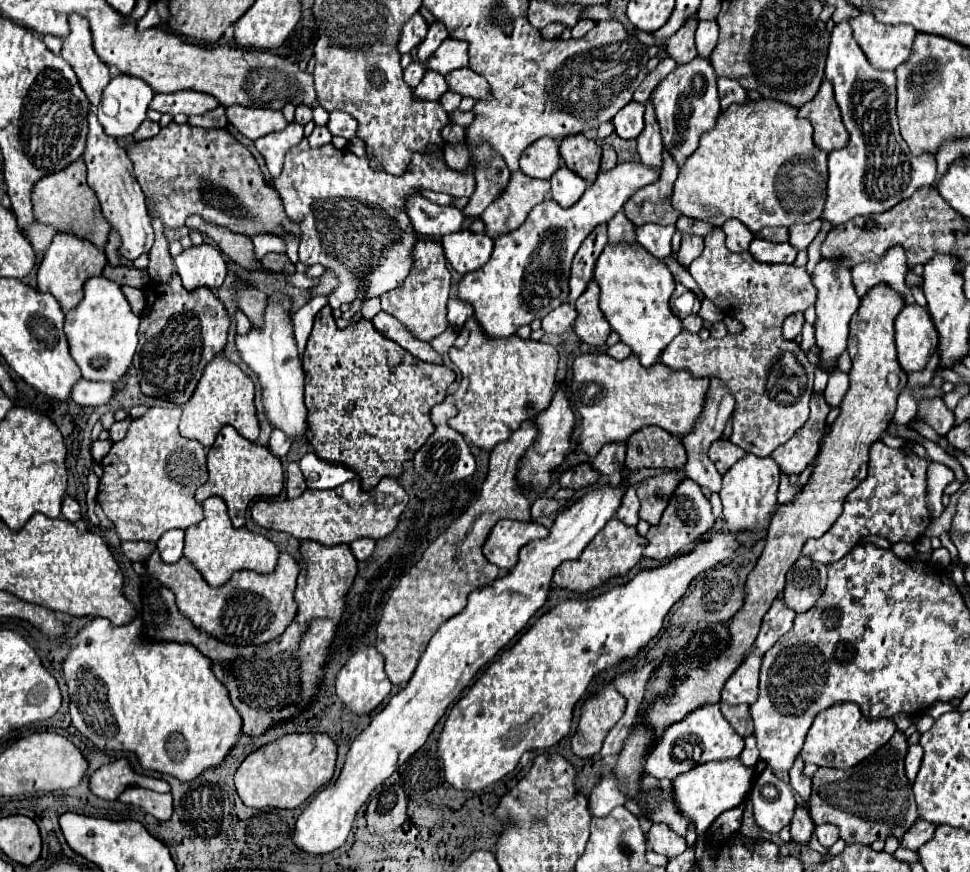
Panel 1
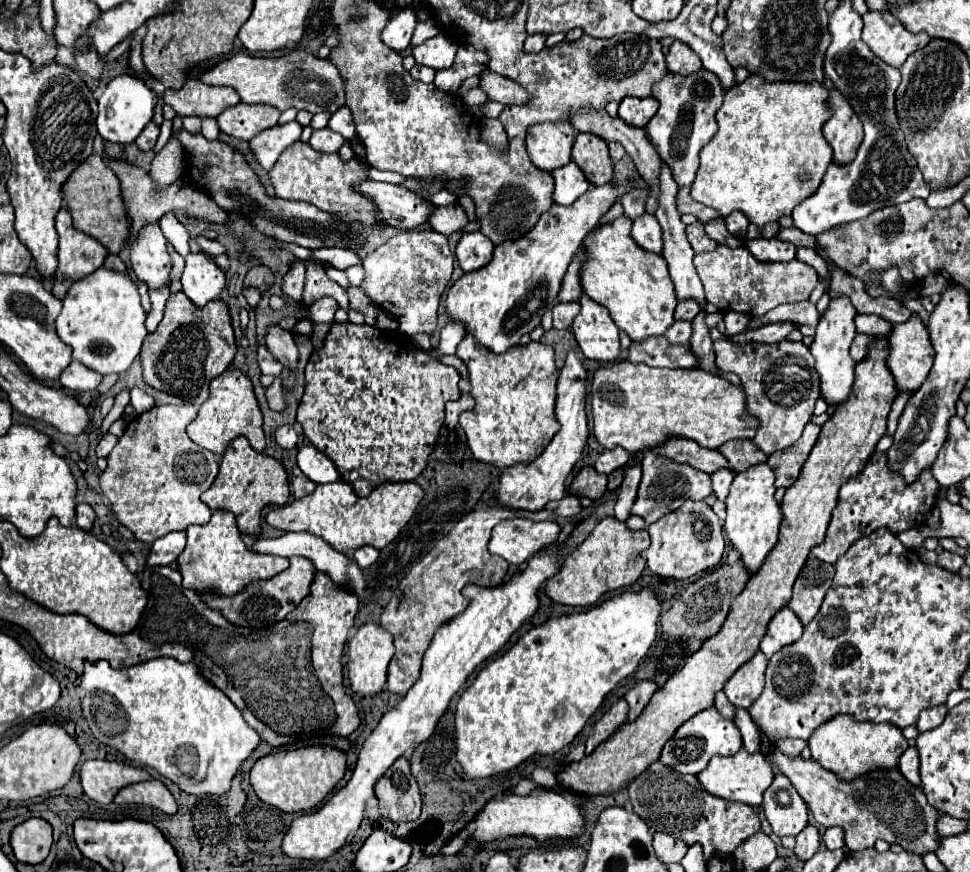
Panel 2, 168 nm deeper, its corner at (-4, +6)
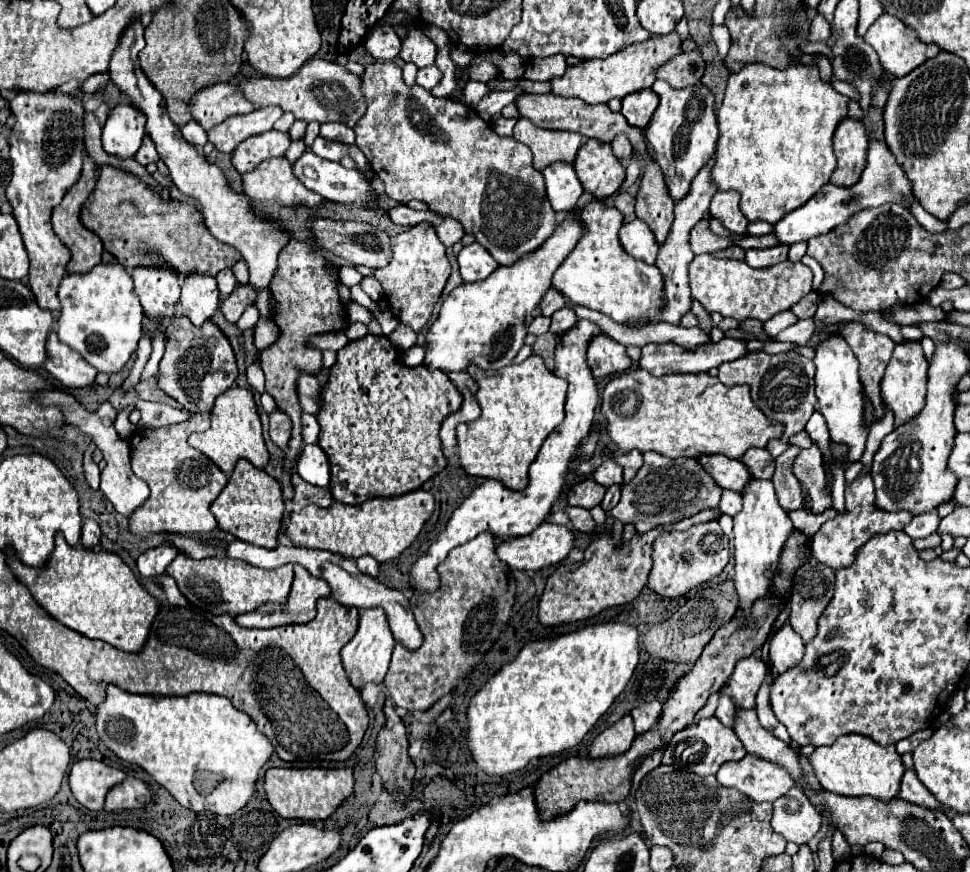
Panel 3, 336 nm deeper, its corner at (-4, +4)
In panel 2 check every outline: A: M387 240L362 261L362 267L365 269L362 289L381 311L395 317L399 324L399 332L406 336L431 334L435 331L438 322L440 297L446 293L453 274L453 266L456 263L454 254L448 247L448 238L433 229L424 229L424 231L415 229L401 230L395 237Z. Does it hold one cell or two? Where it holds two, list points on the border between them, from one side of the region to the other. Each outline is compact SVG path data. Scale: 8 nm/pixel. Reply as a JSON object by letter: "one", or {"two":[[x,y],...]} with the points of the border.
{"A":"one"}

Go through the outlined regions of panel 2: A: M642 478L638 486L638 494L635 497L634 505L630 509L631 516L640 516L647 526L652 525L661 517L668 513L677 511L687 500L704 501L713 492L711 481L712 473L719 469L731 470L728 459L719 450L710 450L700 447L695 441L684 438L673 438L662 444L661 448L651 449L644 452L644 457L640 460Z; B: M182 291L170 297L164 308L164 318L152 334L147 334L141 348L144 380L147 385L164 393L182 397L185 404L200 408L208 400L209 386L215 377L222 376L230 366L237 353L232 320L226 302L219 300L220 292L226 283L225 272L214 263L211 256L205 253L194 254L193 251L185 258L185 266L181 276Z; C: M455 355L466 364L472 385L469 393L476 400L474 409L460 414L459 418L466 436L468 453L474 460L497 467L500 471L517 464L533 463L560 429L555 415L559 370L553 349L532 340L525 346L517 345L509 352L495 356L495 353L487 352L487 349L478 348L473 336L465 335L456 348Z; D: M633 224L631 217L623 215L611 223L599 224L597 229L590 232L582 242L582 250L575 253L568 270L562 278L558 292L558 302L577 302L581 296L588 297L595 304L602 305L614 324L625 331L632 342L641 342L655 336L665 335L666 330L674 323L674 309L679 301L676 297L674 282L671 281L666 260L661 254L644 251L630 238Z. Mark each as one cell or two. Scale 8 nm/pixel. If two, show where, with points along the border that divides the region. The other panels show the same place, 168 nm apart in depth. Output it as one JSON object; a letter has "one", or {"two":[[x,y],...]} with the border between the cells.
{"A":{"two":[[651,450],[678,462],[689,464],[698,470],[703,470],[710,476]]},"B":{"two":[[181,292],[196,307],[203,307],[210,300],[218,300]]},"C":"one","D":{"two":[[581,250],[584,252],[584,256],[578,268],[578,285],[583,295]]}}

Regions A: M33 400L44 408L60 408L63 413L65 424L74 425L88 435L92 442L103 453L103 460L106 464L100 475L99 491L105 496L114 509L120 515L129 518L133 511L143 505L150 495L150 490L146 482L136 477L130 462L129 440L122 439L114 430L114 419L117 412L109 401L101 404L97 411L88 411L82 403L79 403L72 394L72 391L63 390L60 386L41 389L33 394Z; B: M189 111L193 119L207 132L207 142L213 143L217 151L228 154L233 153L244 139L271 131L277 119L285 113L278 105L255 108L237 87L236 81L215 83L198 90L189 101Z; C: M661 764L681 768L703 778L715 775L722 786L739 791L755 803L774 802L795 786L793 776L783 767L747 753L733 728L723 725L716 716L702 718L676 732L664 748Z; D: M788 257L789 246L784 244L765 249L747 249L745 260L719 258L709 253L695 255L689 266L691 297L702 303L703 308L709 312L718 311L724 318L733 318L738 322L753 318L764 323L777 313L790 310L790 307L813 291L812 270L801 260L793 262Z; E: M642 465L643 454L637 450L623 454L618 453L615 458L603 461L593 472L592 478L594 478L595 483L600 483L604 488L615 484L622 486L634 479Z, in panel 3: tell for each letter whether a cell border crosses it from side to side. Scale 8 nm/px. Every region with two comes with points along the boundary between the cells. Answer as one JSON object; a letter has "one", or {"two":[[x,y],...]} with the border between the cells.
{"A":"one","B":{"two":[[254,107],[248,112],[231,114],[215,124],[207,132]]},"C":{"two":[[747,753],[738,760],[724,762],[715,774]]},"D":{"two":[[744,260],[755,268],[787,260]]},"E":{"two":[[615,458],[622,467],[622,484]]}}

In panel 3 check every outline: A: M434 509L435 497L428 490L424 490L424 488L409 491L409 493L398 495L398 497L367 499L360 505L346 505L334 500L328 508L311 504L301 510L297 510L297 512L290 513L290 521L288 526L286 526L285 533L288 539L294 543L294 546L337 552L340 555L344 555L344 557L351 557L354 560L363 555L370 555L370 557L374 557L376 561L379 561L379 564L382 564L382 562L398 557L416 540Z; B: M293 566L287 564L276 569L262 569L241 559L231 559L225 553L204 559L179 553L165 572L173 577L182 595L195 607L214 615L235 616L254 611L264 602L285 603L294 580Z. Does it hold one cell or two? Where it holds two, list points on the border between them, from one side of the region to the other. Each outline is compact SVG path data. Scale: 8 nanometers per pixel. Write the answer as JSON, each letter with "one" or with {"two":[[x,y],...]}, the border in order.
{"A":"one","B":"one"}

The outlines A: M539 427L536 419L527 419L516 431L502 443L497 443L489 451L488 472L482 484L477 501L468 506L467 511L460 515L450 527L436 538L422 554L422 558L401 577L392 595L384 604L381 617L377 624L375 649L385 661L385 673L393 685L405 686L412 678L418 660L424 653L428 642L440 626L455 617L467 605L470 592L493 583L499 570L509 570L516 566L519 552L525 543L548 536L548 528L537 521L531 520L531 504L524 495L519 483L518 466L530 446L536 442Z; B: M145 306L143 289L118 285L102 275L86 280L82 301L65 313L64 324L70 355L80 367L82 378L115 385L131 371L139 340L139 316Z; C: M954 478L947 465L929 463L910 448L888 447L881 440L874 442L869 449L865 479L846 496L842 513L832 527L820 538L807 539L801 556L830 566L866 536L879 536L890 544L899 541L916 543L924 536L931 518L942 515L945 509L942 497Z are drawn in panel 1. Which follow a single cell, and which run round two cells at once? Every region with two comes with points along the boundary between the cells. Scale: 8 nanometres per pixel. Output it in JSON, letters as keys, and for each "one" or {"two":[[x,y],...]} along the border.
{"A":{"two":[[530,520],[500,518],[489,530],[481,544],[482,553],[499,569]]},"B":{"two":[[121,286],[121,292],[127,300],[130,309],[138,316]]},"C":{"two":[[930,463],[926,469],[924,502],[931,517]]}}

